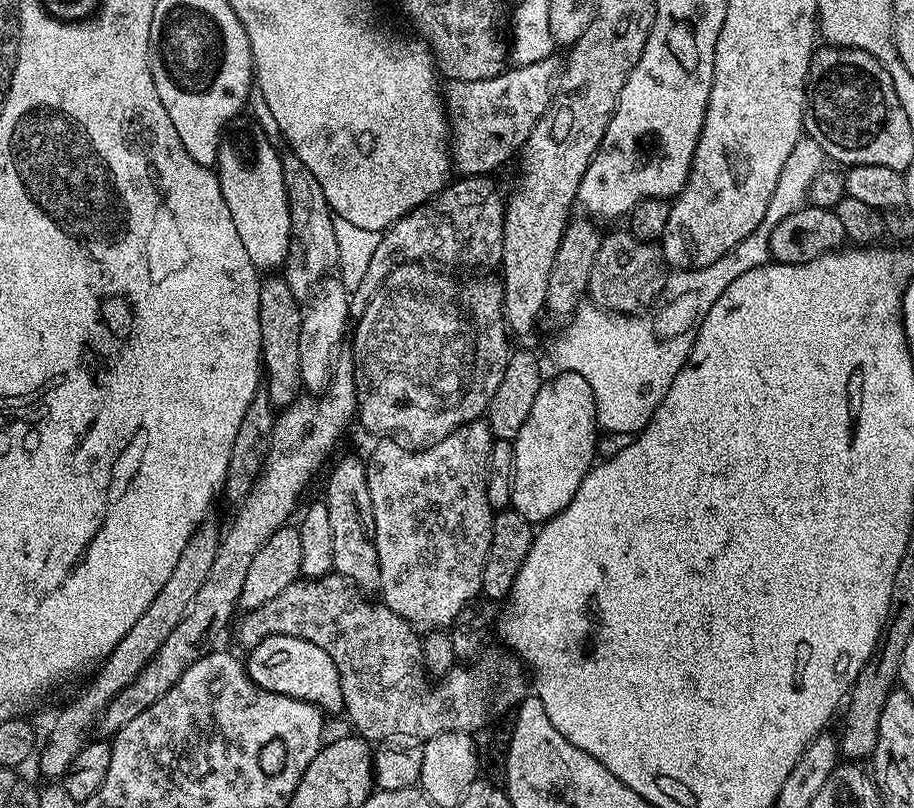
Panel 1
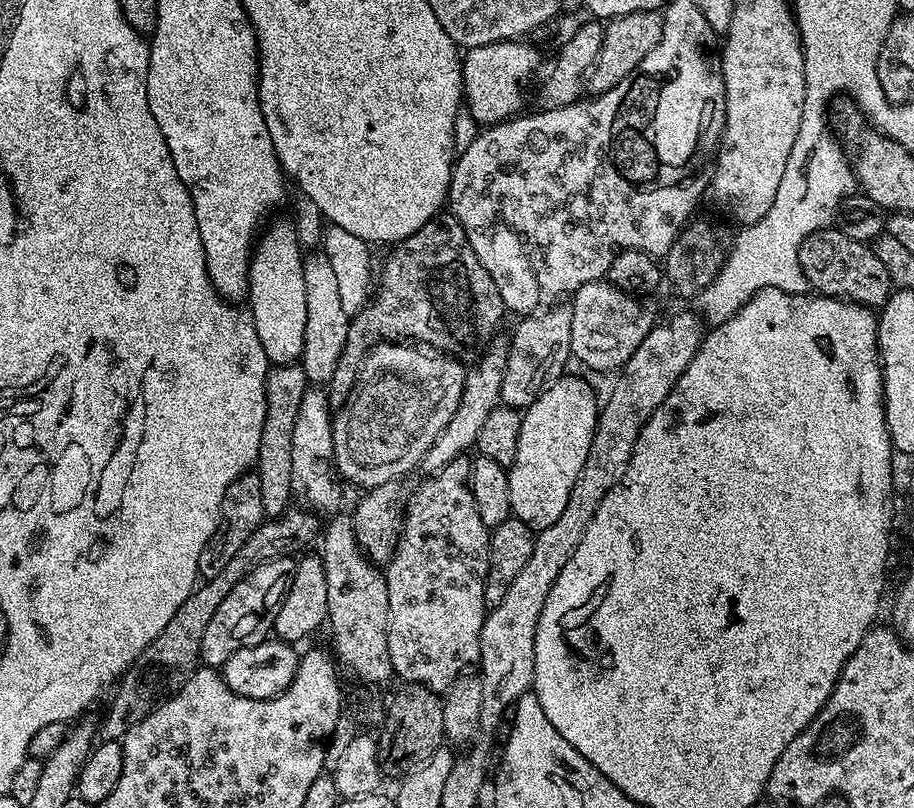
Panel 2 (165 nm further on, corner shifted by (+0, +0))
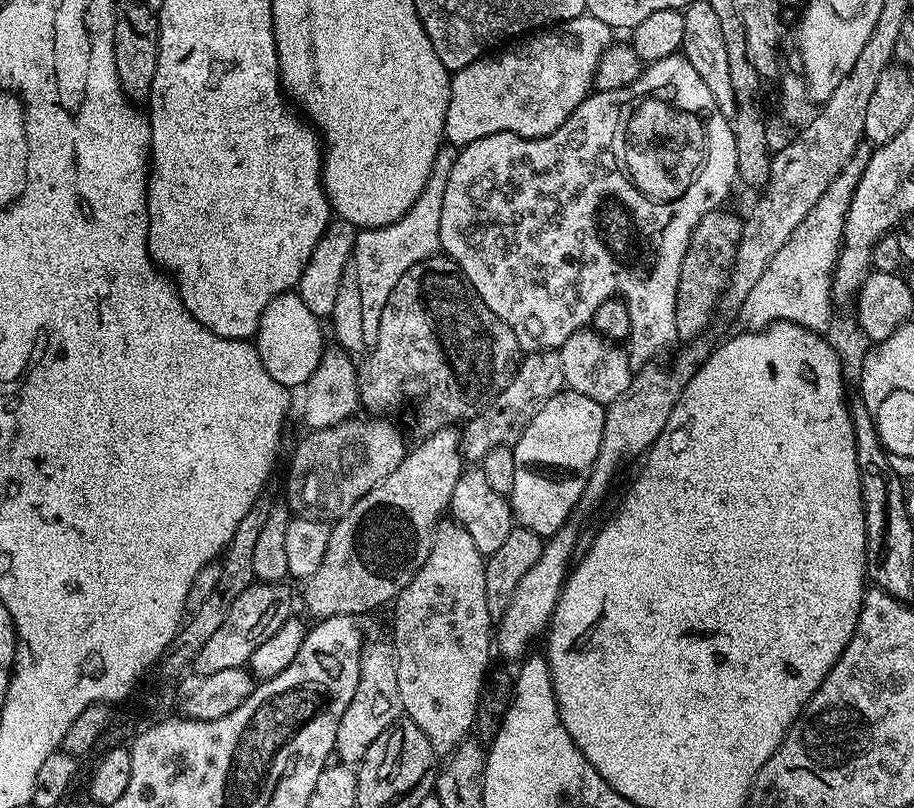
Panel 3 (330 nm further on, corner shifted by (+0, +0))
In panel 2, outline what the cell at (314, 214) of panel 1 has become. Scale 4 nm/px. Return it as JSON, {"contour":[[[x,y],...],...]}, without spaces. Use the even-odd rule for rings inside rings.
{"contour":[[[317,252],[305,257],[303,277],[306,291],[306,331],[303,334],[303,354],[300,363],[309,383],[322,386],[333,376],[338,358],[345,348],[350,317],[341,307],[337,277],[324,253]]]}

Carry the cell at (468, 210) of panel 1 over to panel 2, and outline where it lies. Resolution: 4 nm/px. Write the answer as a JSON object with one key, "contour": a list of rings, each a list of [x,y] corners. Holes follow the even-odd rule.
{"contour":[[[437,214],[422,230],[410,234],[410,238],[401,240],[391,249],[384,269],[379,269],[380,289],[375,289],[367,307],[351,317],[349,333],[346,334],[345,348],[338,358],[333,376],[326,383],[328,406],[333,410],[343,408],[356,381],[356,373],[360,363],[371,348],[381,342],[409,342],[421,340],[432,348],[441,348],[444,352],[464,352],[467,348],[483,349],[491,344],[492,337],[501,331],[500,319],[506,316],[502,302],[502,294],[498,294],[498,286],[490,274],[486,274],[486,266],[478,262],[478,254],[470,246],[466,238],[466,230],[451,214]]]}

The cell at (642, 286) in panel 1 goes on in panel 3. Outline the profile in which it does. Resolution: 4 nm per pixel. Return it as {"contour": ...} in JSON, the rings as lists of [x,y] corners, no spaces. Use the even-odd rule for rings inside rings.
{"contour":[[[581,330],[570,334],[564,345],[559,348],[562,374],[567,391],[586,394],[586,398],[594,398],[594,402],[609,405],[630,386],[634,369],[628,362],[628,353],[619,343],[604,339],[599,332]]]}

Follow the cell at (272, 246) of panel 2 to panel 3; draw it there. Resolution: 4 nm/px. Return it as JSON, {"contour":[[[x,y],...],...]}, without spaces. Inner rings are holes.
{"contour":[[[296,290],[278,294],[268,303],[266,310],[262,310],[254,343],[262,358],[262,366],[266,366],[274,382],[282,382],[282,386],[289,390],[304,388],[314,370],[318,369],[319,360],[326,349],[320,324],[321,317],[306,307],[304,297]]]}

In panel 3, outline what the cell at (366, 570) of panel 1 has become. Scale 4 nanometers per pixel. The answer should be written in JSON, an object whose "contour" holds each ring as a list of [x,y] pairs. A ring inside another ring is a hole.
{"contour":[[[369,639],[360,651],[358,690],[354,690],[354,698],[350,698],[350,706],[346,706],[342,722],[338,722],[335,759],[341,764],[359,765],[366,750],[370,750],[370,742],[374,742],[374,738],[378,738],[384,730],[401,719],[401,716],[396,652],[387,639]]]}

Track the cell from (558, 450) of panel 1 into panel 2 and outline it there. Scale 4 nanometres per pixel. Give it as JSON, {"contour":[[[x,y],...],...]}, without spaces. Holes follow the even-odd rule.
{"contour":[[[565,374],[555,380],[529,408],[523,409],[518,434],[518,454],[508,469],[510,506],[515,519],[521,520],[533,530],[554,526],[554,522],[558,522],[566,501],[570,499],[570,490],[574,490],[574,481],[582,470],[582,462],[586,462],[586,454],[590,454],[590,442],[594,438],[597,415],[598,400],[596,404],[596,396],[592,393],[591,386],[571,374]]]}

